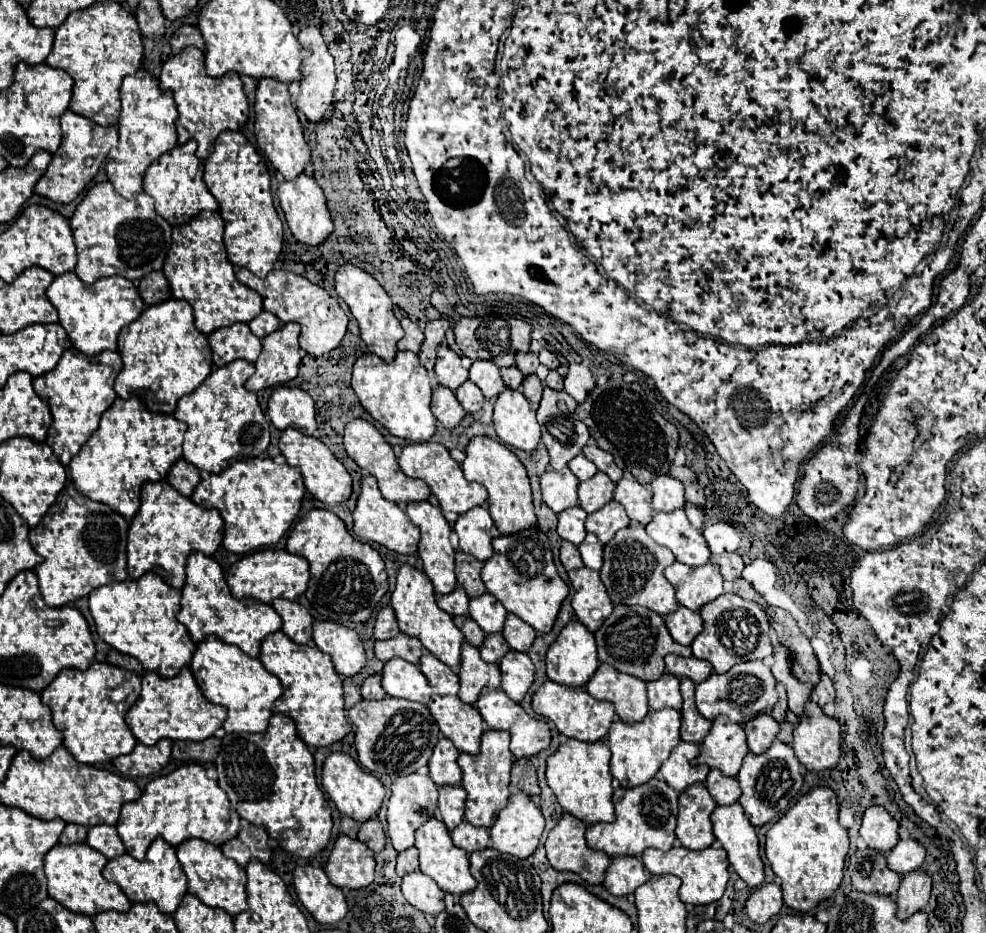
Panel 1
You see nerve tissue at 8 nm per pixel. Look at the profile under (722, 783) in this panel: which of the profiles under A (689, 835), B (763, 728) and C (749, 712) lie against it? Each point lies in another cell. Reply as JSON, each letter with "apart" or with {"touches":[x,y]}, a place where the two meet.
{"A":{"touches":[710,794]},"B":"apart","C":"apart"}

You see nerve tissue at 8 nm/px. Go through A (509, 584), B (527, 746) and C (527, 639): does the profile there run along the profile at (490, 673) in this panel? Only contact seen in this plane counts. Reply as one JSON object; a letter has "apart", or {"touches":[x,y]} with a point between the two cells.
{"A":"apart","B":{"touches":[485,688]},"C":"apart"}

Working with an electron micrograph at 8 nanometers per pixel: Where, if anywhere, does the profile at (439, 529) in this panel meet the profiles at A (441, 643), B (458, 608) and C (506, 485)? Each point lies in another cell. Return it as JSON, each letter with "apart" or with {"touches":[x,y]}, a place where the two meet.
{"A":{"touches":[430,582]},"B":{"touches":[448,593]},"C":"apart"}

